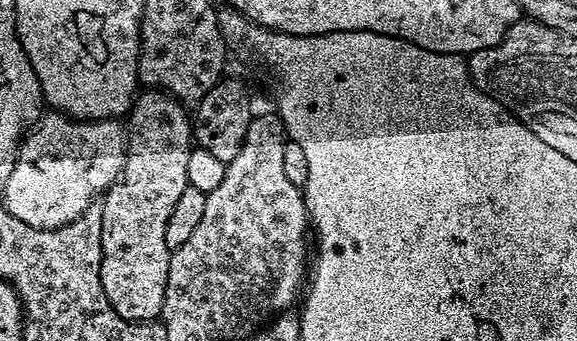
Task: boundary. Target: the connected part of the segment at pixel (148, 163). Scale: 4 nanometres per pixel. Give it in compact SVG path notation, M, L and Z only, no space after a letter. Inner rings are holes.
M143 92L134 99L127 113L129 124L121 175L103 193L99 204L101 285L107 302L111 302L119 318L153 322L161 315L169 273L167 218L171 218L179 194L189 187L187 158L193 152L195 141L186 105L167 92Z

